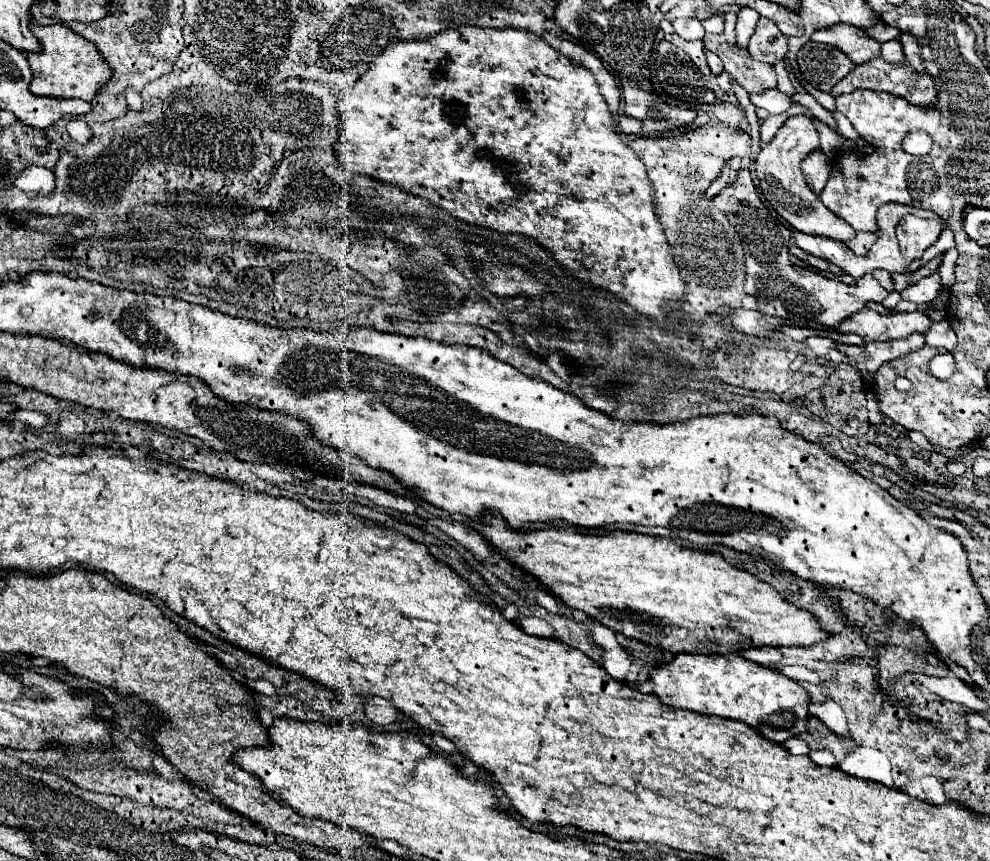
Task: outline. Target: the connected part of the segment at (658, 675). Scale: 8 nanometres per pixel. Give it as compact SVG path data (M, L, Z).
M681 653L675 655L671 663L651 669L649 677L655 683L653 693L665 705L743 721L753 727L763 725L763 735L777 743L785 743L807 729L807 707L811 703L811 695L797 681L787 679L781 671L757 665L737 653Z

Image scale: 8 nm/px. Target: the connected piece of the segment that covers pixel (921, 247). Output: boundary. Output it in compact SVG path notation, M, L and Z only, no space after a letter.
M905 215L897 223L897 239L901 255L907 261L921 259L923 251L937 241L941 229L943 229L941 219L917 219L913 215Z

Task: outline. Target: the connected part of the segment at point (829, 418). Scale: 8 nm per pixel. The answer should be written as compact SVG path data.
M839 363L837 369L825 379L825 385L823 387L817 387L813 391L807 393L805 397L805 407L821 417L823 421L827 421L829 425L837 427L841 433L845 435L853 435L853 437L861 437L867 433L869 429L869 419L867 419L867 397L865 397L865 383L859 375L859 371L849 365L849 363Z

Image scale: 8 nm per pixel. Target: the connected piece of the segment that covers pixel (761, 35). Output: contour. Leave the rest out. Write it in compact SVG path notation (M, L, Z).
M759 17L755 33L751 35L751 41L749 41L751 57L765 63L777 63L785 57L787 51L789 51L789 45L785 35L779 31L779 27L771 19Z

